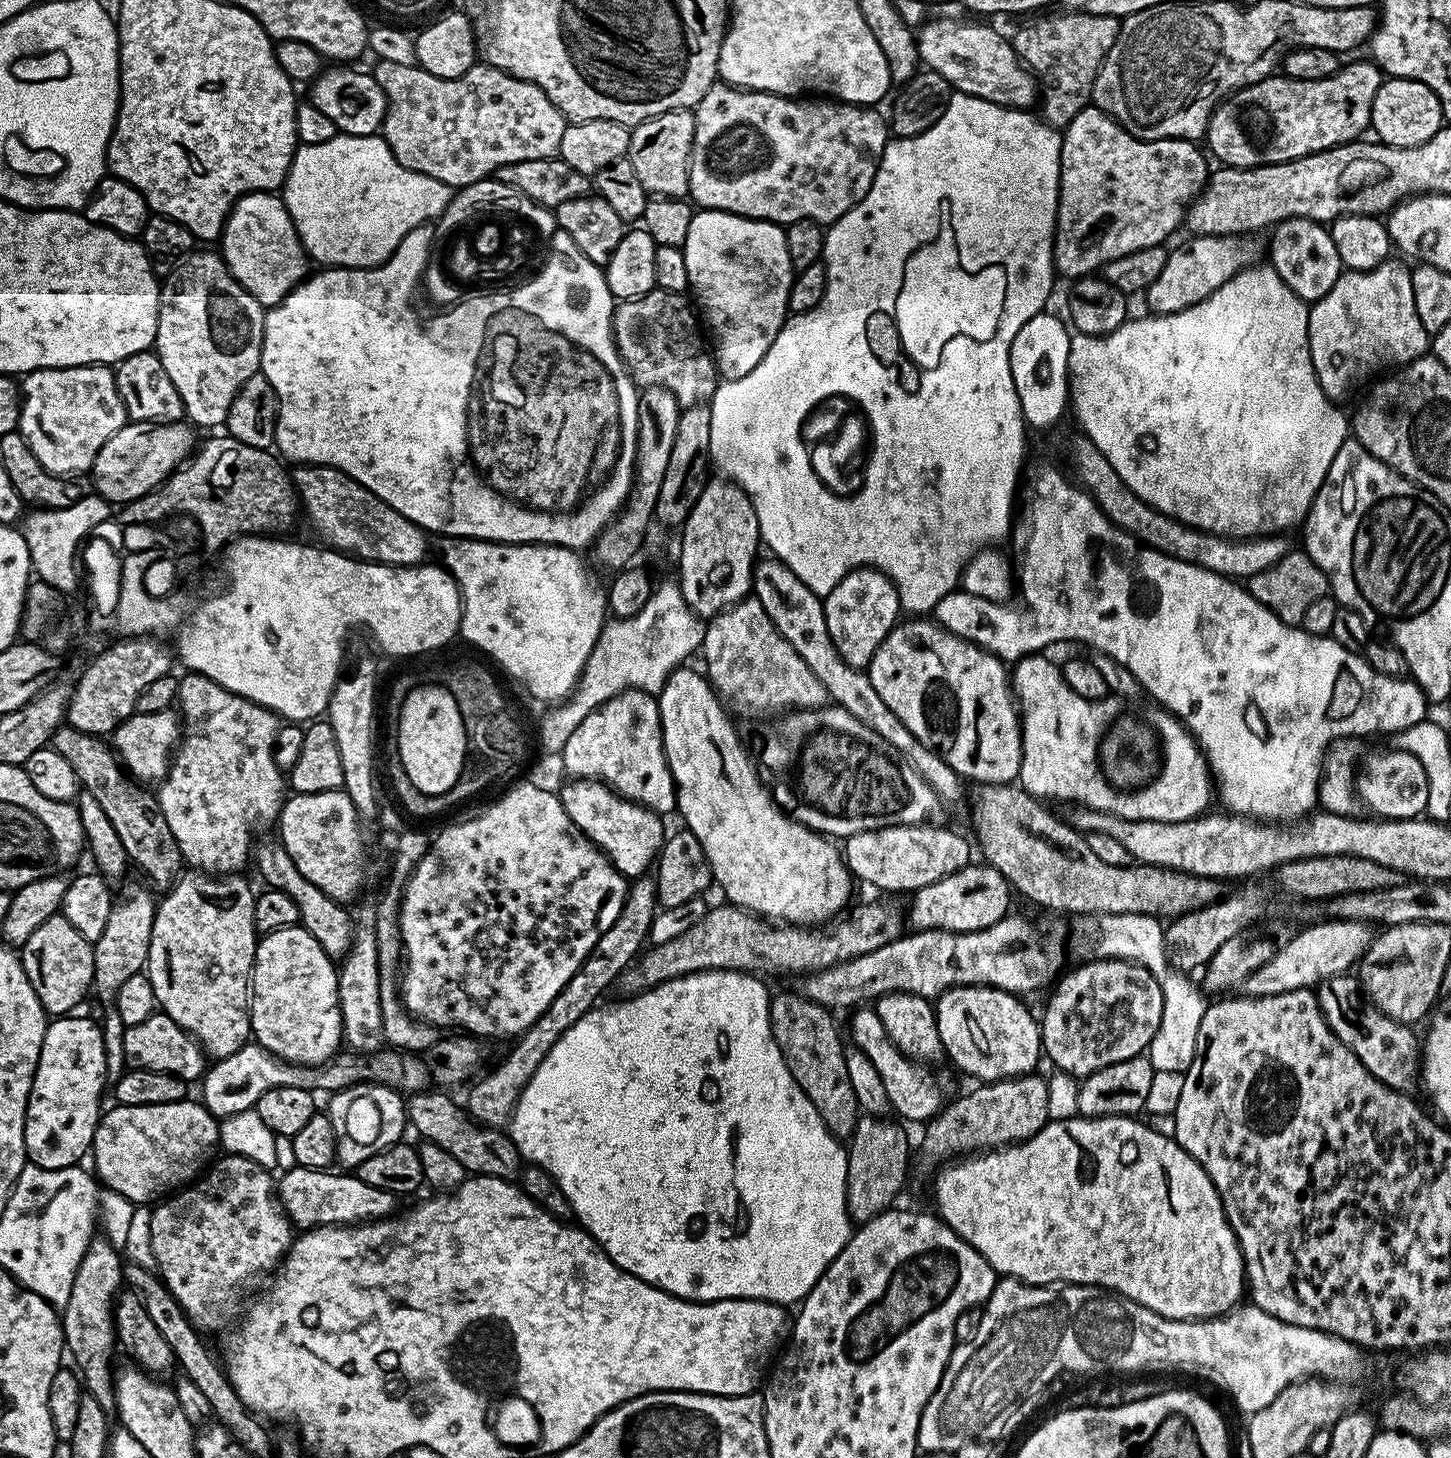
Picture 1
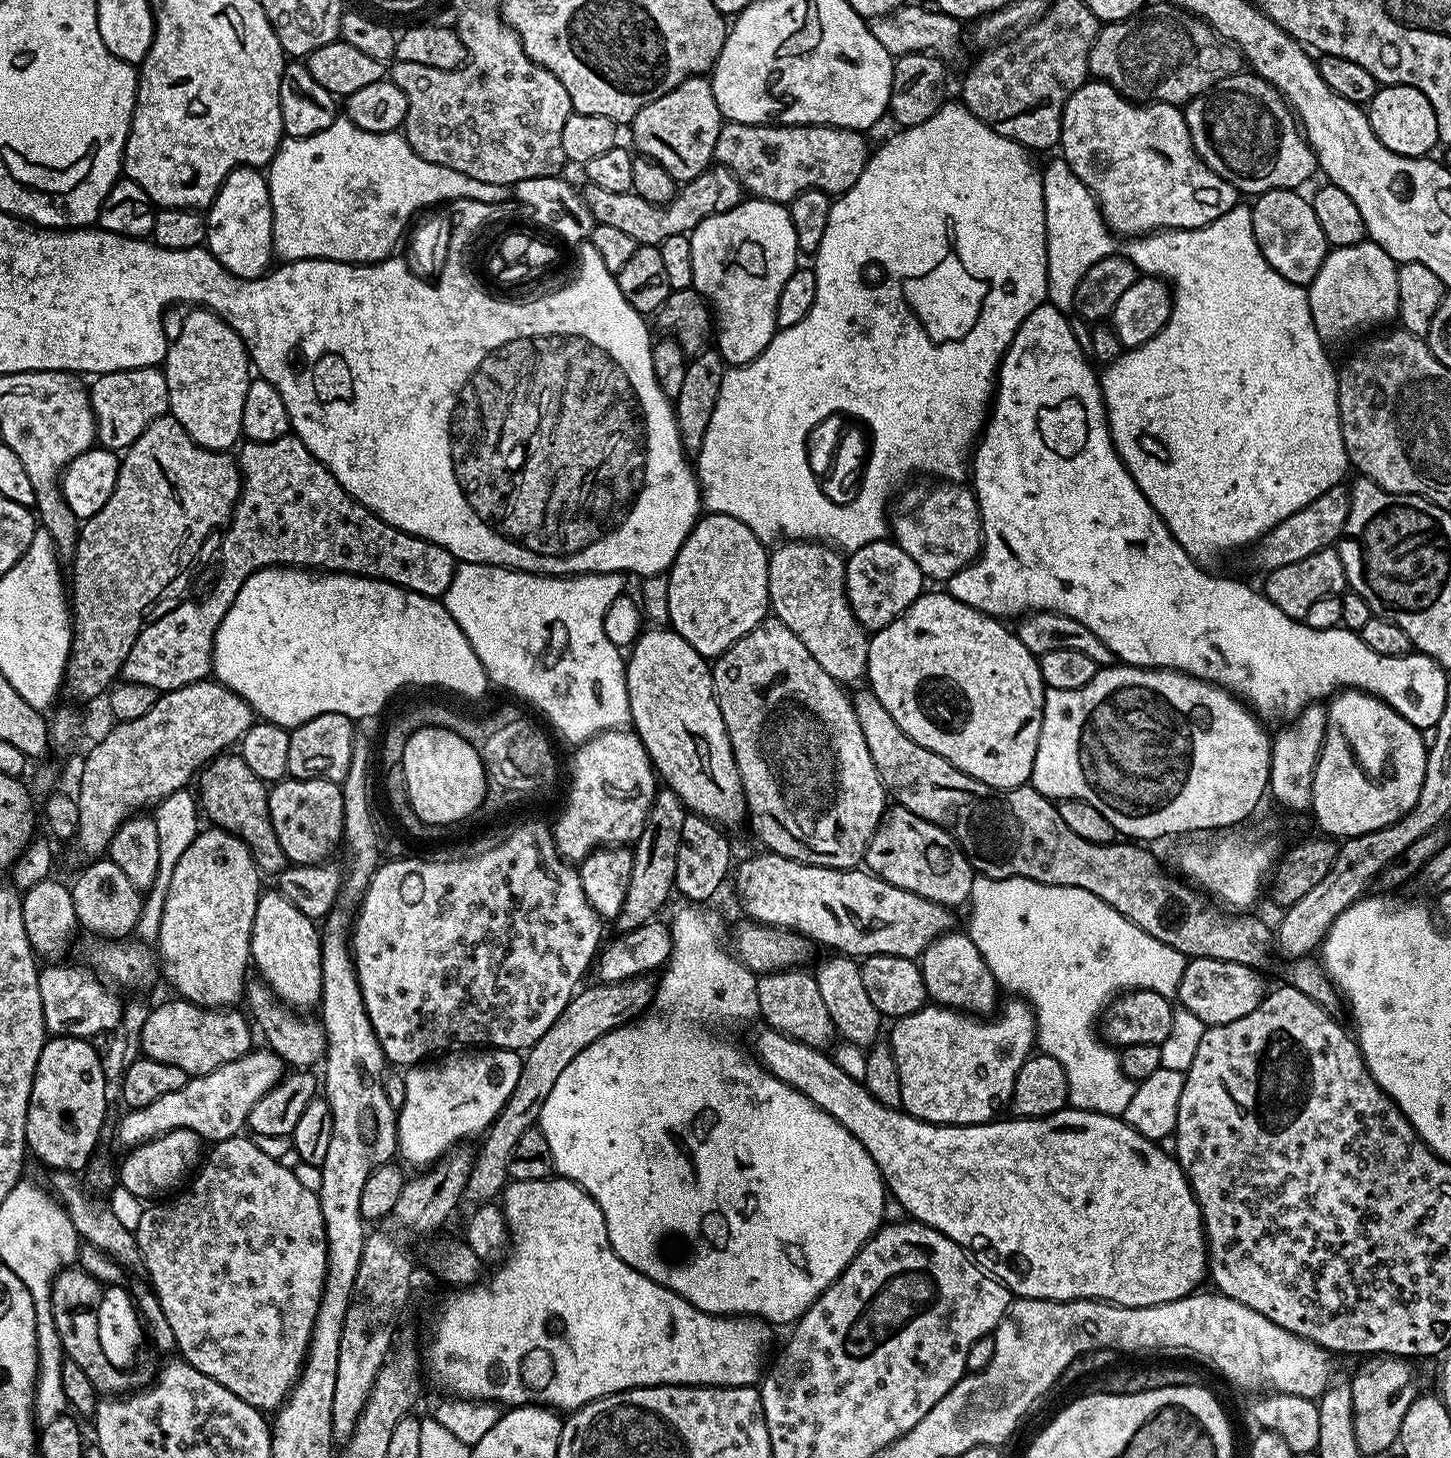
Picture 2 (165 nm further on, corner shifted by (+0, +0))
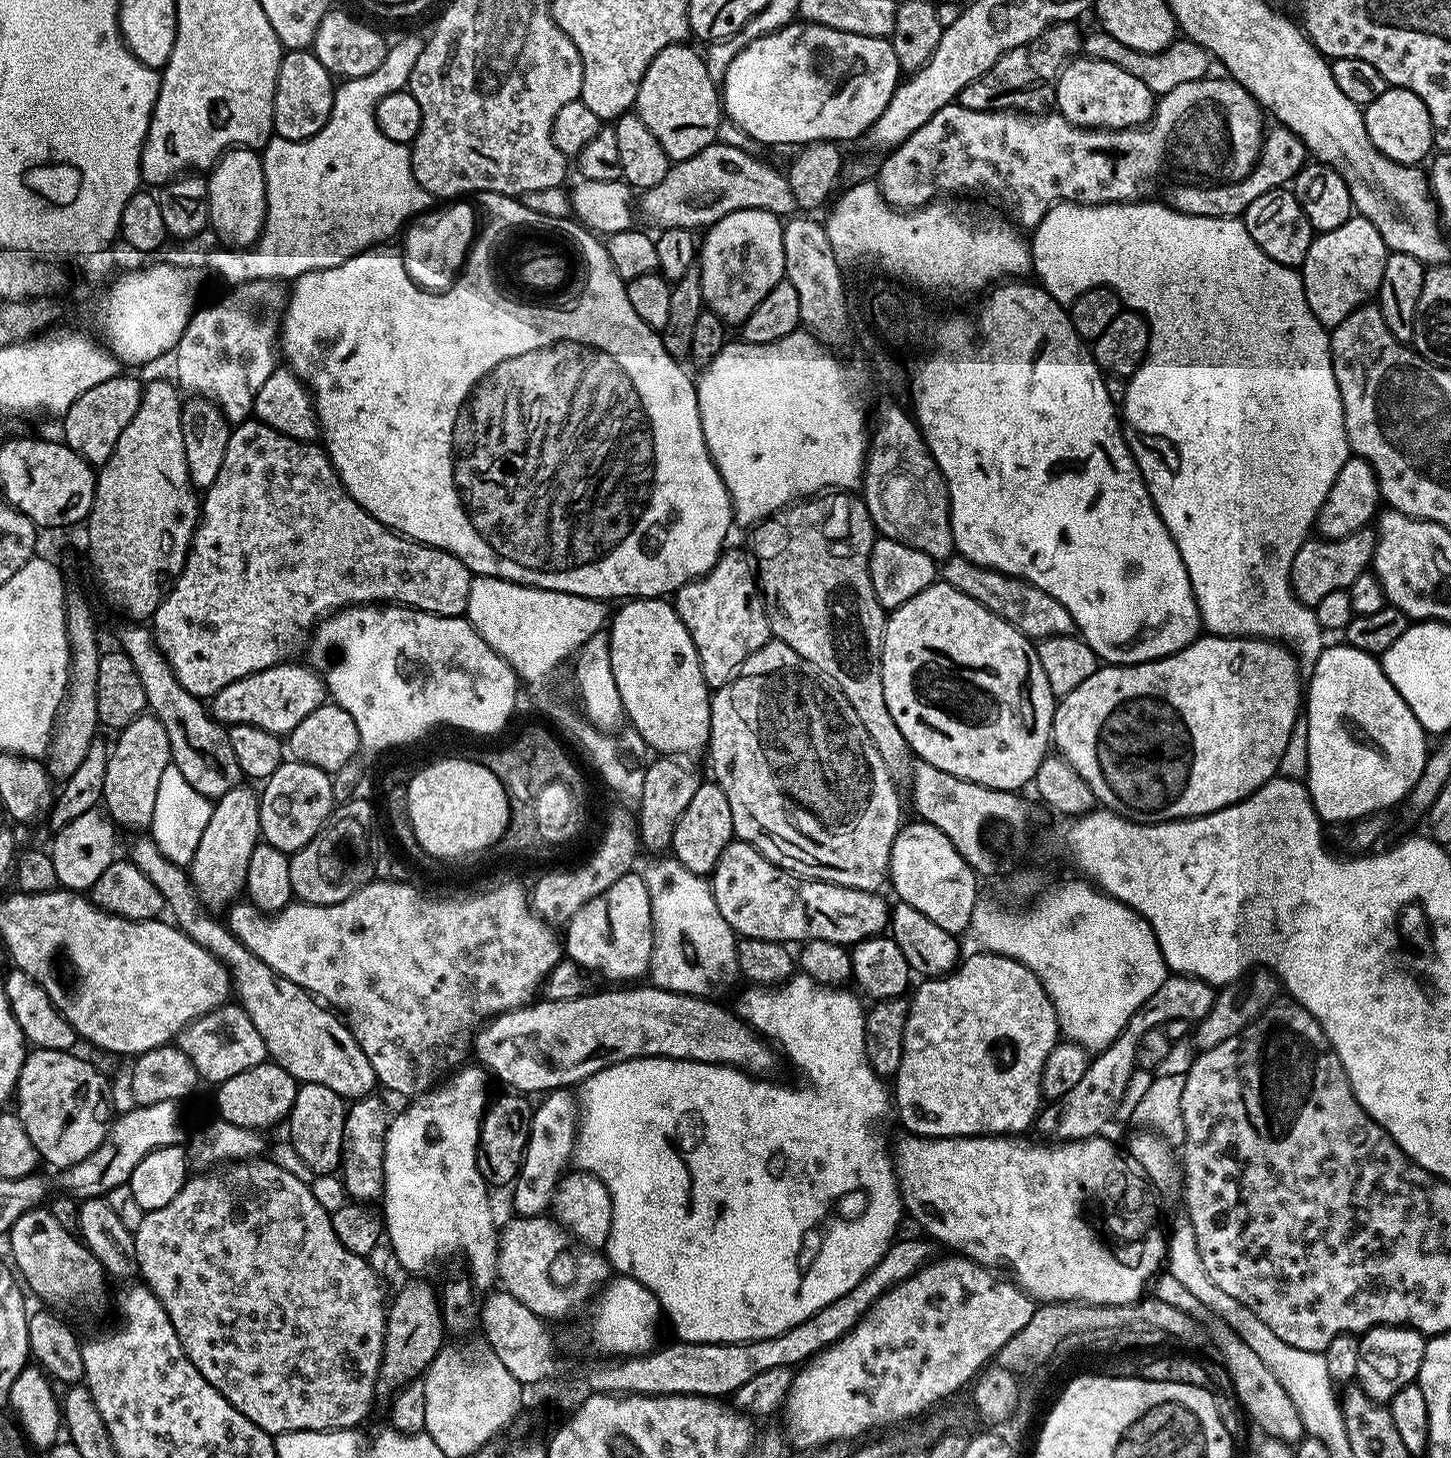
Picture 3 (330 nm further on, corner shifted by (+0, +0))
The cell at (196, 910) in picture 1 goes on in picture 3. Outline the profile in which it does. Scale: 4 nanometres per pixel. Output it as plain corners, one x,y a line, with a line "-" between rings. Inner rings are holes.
241,782
234,790
222,794
212,805
210,822
206,822
206,831
202,842
190,865
193,886
209,909
227,909
245,891
246,866
250,866
250,854
254,854
257,844
261,843
260,834
260,798
257,789

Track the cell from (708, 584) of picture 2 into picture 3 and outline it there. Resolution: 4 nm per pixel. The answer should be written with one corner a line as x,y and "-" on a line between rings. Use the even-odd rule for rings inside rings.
725,551
705,576
684,584
674,593
674,607
694,642
704,681
712,690
731,680
740,671
740,663
770,639
758,573
749,553
744,552

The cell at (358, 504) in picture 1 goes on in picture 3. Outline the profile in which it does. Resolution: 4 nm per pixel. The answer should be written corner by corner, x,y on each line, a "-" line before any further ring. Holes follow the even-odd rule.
249,418
243,422
237,423
235,427
228,433
228,445
226,446
226,458
222,458
222,470
218,470
218,478
214,478
212,485
203,493
202,507
200,510
200,523
196,526
196,533
192,535
192,547
188,550
188,561
184,563
184,568
180,572
180,576
175,582
174,587
161,600
155,616
150,621
150,627
156,637
156,645
162,650
162,654
168,662
174,674
178,678
178,682
182,682
182,686
186,686
186,690
190,690
190,694
201,698
211,698
218,694
218,690
222,690
222,686
230,686
230,682
238,682
238,678
246,678
255,672
261,672
267,668
273,668
275,664
285,663
300,647
305,647
306,641
309,639
310,633
315,629
316,625
322,620
327,620
329,616
337,613
342,608
350,608
362,604
375,604
377,606
387,602
389,604
403,604
410,608
417,608
423,612
433,612
439,616
464,616
468,611
468,599
470,598
470,586
472,585
473,573
468,571
468,567
459,560
454,554
450,554
441,548
432,548
429,544
420,544
417,540
409,540
407,536
400,535
399,532
394,532
387,528
382,522
378,522
366,510
362,510
362,506
358,506
358,502
354,502
354,498
350,495
344,485
336,476
335,470
332,468
332,463
328,461
328,454
324,451
319,443
309,442
306,440
295,440
286,434
282,434
278,430
274,430
270,426
266,426
261,420

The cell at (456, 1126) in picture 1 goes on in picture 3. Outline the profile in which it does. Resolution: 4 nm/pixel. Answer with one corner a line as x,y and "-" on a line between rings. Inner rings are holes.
148,836
138,839
128,856
132,864
138,866
158,887
169,913
172,912
173,923
192,941
210,950
227,965
237,999
239,996
242,1000
241,1007
257,1027
266,1042
269,1057
276,1064
299,1083
328,1086
345,1100
358,1100
376,1090
378,1081
374,1068
354,1038
351,1027
311,993
290,982
254,955
223,921
218,922
212,917
215,915
193,886
192,877
183,865
170,862

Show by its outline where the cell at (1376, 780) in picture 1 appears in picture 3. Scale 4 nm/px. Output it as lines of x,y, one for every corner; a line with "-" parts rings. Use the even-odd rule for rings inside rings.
1347,642
1339,643
1329,643
1325,647
1323,654
1320,655
1318,662
1314,666
1312,675
1307,677
1306,680
1306,716
1308,712
1308,717
1306,717
1308,726
1308,775
1306,777
1306,787
1312,799
1314,810
1320,816
1321,821
1328,823
1329,820
1329,825
1332,826
1339,825
1341,822
1351,822
1375,812
1388,812
1392,810
1392,807
1399,800
1400,803
1407,801
1413,786
1418,782
1418,778
1422,778
1422,770
1426,766
1430,751
1429,737
1426,735
1423,726
1418,722
1418,718
1414,718
1410,706
1406,706
1402,694
1398,694
1398,690
1394,690
1390,678
1386,678
1379,659
1371,656
1369,652
1363,652
1354,646
1350,646

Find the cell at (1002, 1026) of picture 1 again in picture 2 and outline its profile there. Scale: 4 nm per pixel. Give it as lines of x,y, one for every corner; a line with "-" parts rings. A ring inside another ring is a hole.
953,930
946,932
918,957
920,973
924,979
924,985
928,991
928,1000
935,1002
945,1008
963,1010
968,1014
992,1014
997,1011
996,992
998,985
995,978
990,974
990,966
986,966
984,959
978,954
978,946
963,931

